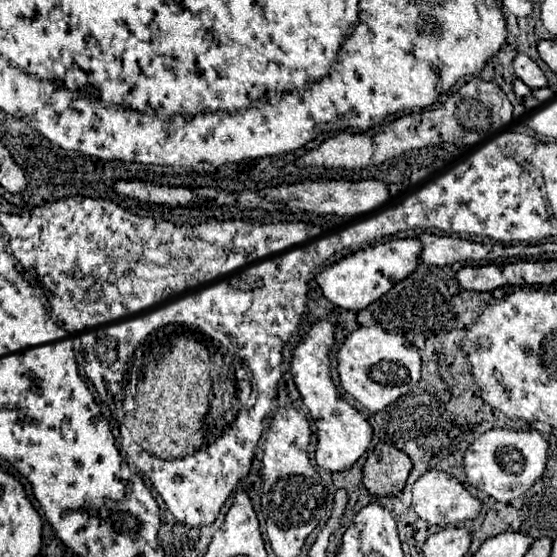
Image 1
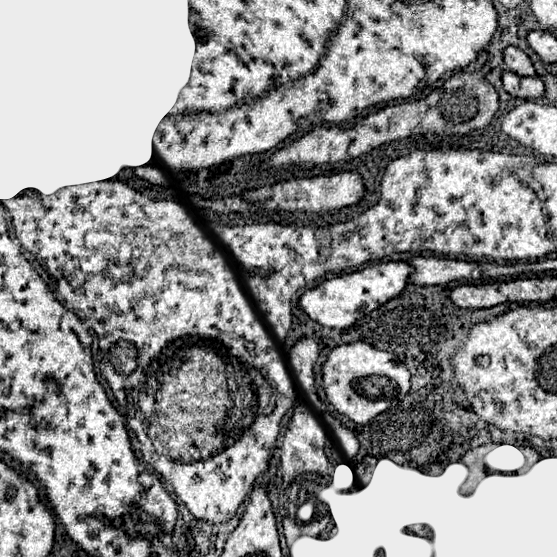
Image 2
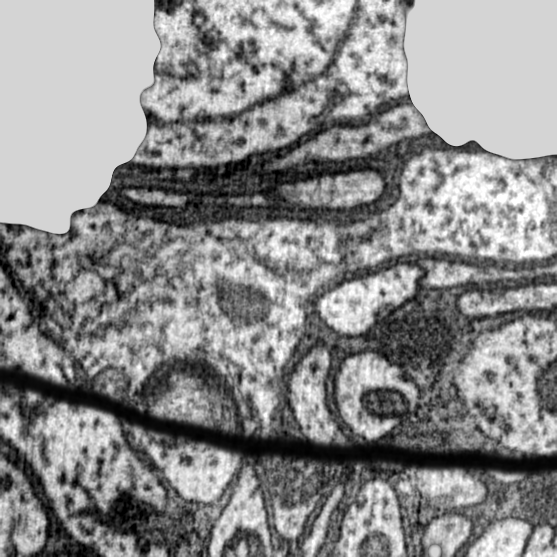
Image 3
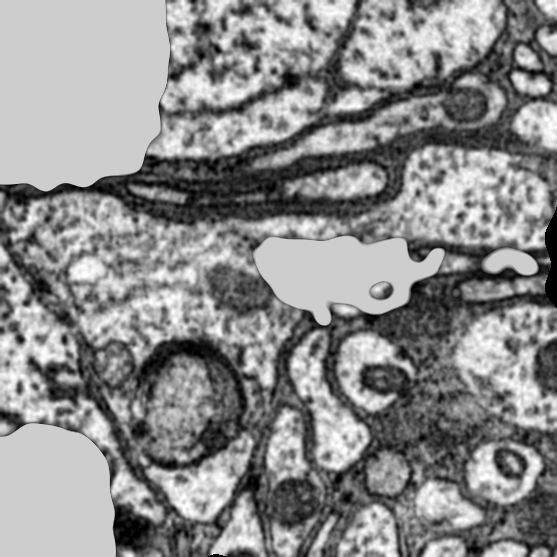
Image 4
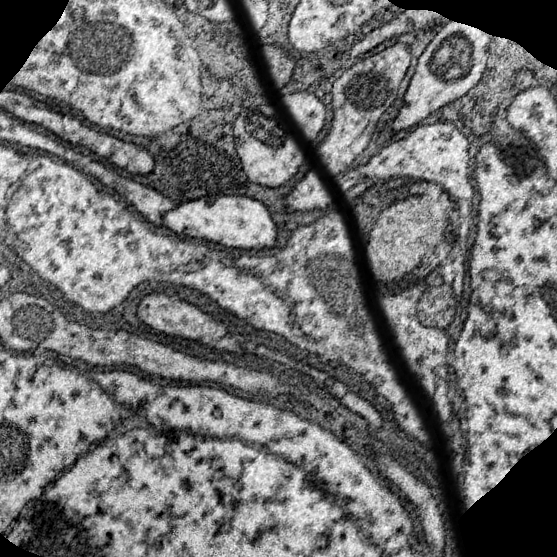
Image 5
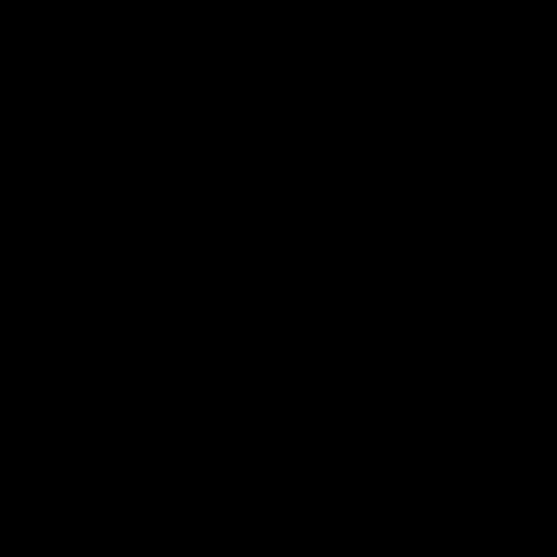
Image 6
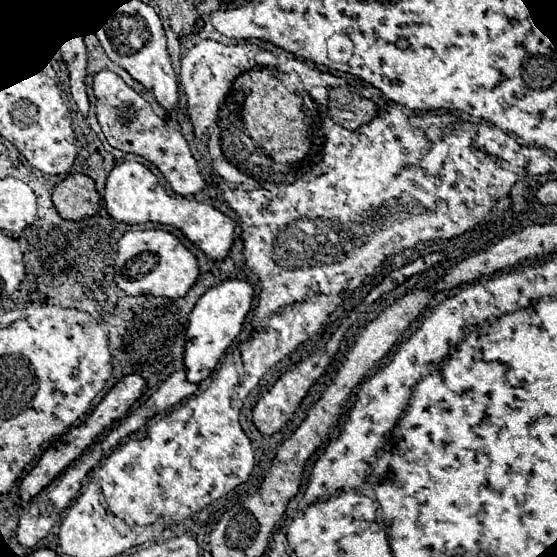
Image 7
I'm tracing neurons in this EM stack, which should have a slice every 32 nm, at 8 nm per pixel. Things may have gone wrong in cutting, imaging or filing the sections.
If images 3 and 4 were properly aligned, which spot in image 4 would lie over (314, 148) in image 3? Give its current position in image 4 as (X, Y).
(315, 142)

